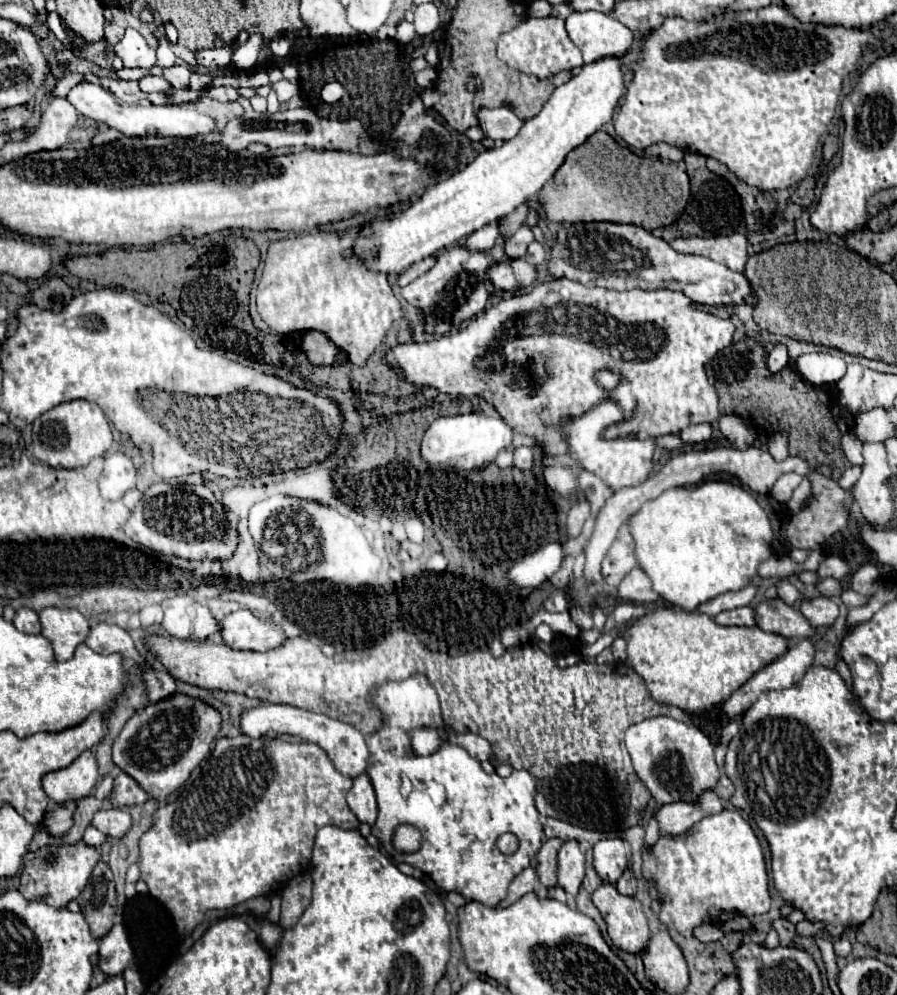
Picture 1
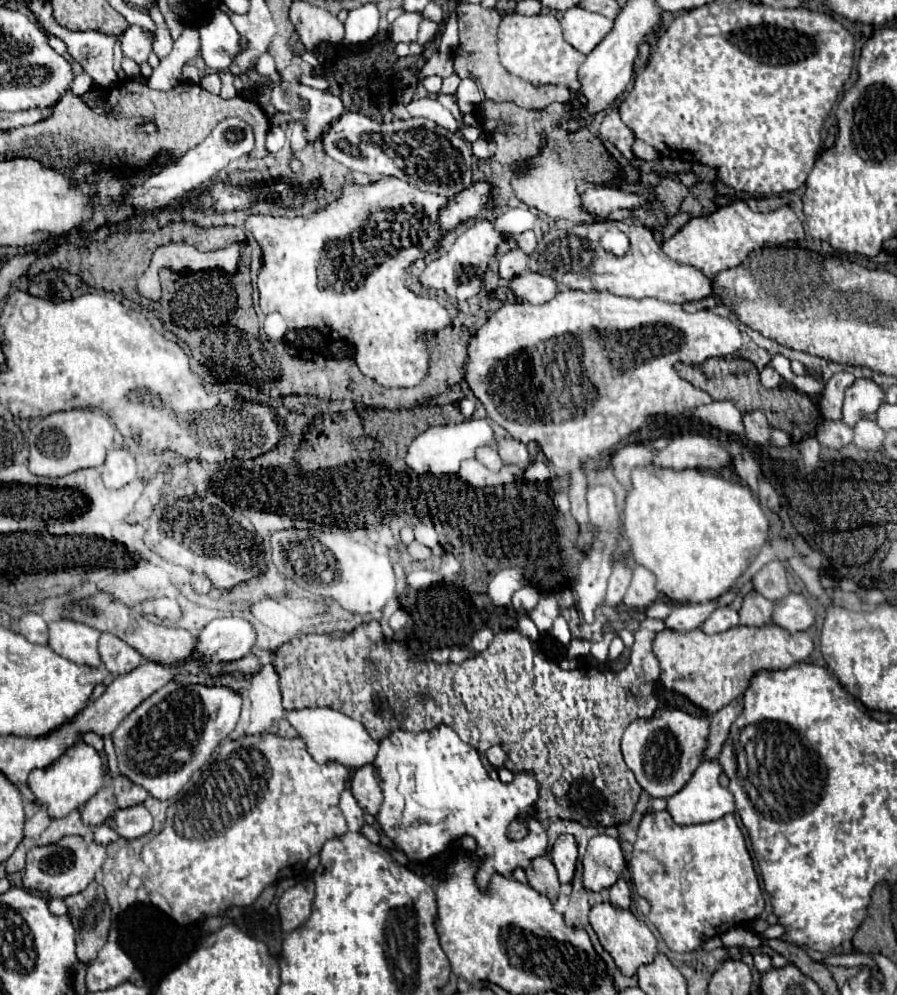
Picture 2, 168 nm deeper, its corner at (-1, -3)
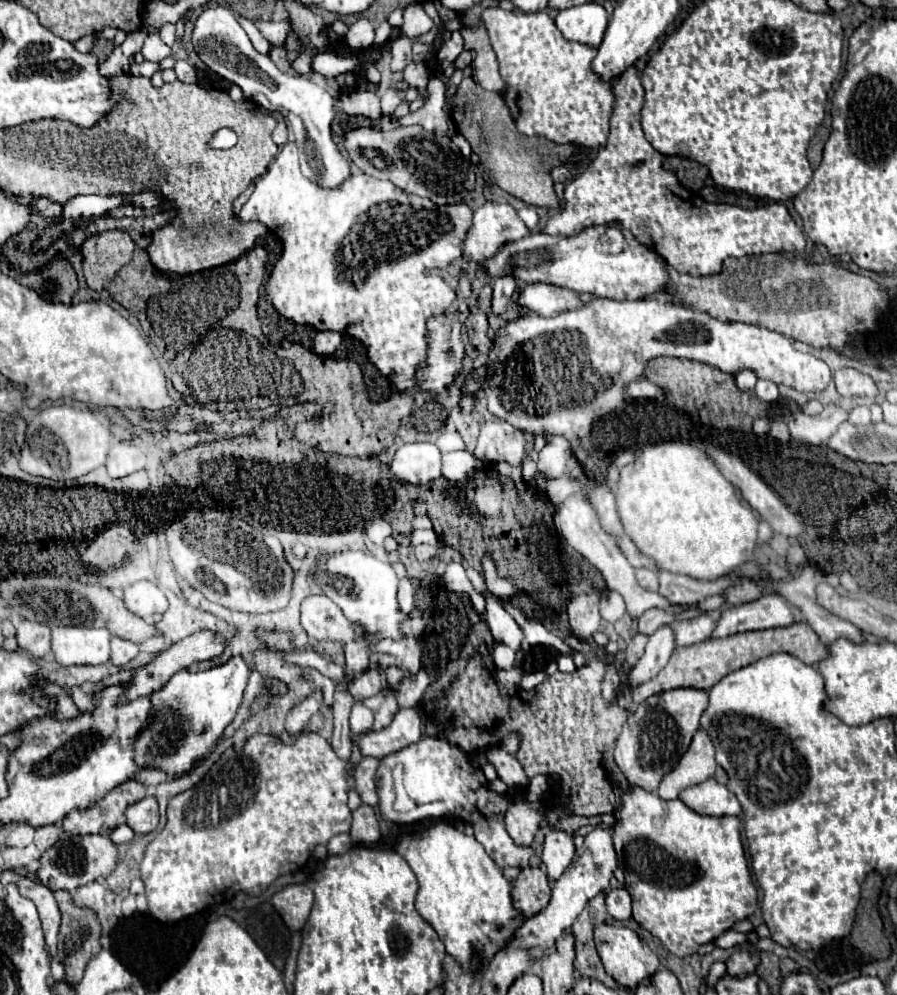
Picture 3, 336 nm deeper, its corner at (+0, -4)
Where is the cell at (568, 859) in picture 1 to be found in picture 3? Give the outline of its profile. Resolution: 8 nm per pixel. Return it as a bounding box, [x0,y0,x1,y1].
[542,831,574,881]

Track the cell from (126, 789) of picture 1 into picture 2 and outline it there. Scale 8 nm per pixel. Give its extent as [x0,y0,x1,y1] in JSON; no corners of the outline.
[81,776,149,826]

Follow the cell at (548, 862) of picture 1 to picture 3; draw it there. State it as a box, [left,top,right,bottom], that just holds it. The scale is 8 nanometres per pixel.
[512,867,552,917]

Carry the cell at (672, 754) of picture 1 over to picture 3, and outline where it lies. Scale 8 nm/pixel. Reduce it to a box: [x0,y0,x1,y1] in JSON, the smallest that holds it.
[614,689,708,791]

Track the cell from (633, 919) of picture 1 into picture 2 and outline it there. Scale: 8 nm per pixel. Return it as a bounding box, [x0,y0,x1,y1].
[589,902,657,976]

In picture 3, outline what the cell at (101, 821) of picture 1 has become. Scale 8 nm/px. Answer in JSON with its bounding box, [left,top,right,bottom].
[126,797,158,835]

